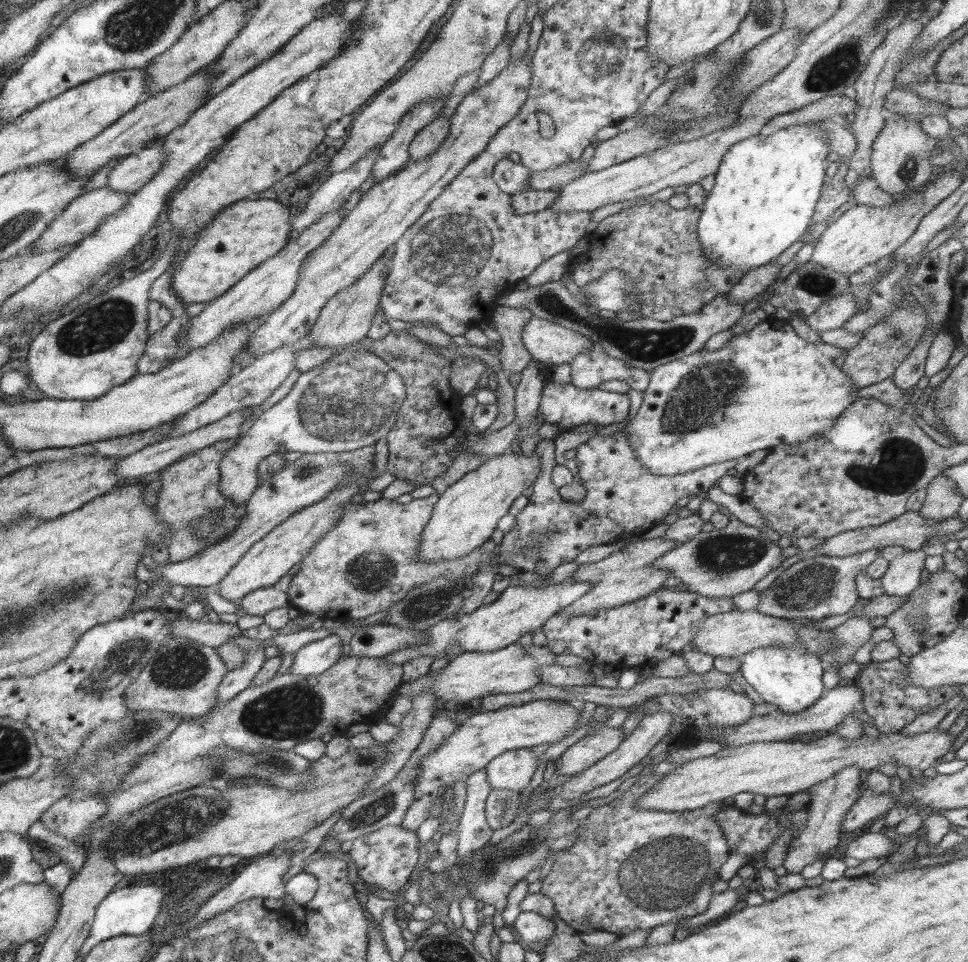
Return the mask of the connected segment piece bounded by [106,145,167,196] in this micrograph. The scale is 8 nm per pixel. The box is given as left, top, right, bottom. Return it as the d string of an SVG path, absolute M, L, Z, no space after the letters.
M146 146L118 161L108 175L106 187L132 196L160 172L166 159L167 154L161 146Z

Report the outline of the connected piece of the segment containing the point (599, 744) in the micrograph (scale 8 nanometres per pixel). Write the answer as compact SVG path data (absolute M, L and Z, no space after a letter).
M602 725L591 735L572 744L560 758L555 760L558 774L572 777L584 772L590 765L615 752L625 738L621 728L607 725Z

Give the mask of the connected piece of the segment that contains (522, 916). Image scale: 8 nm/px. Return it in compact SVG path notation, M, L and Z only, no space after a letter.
M520 911L512 925L515 932L518 932L523 945L526 942L538 942L544 938L550 939L555 930L554 921L537 912Z

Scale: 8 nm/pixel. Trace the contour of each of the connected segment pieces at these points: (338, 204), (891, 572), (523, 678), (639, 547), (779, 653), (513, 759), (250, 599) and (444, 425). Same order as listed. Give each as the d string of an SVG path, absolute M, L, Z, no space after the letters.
M379 148L368 151L360 160L357 160L346 170L332 173L312 194L306 209L300 214L296 222L290 226L289 239L295 239L308 228L314 221L320 220L328 212L338 212L347 202L350 193L360 188L368 176L371 175L373 164L378 156Z
M922 549L902 553L893 561L881 578L881 585L886 594L893 597L908 597L920 585L920 572L924 568L926 553Z
M520 643L509 644L492 652L462 652L434 674L427 674L417 681L403 681L394 689L392 696L395 699L400 695L408 695L414 699L428 690L436 696L436 700L455 708L472 699L488 695L522 693L542 683L536 676L539 666L557 665L556 656L557 654L547 646L521 647Z
M664 537L649 540L640 538L639 541L626 545L620 551L612 552L608 557L598 562L578 565L576 573L570 580L572 582L590 583L593 587L558 613L562 613L567 617L580 616L584 613L594 612L599 608L619 607L652 594L655 590L660 589L662 583L666 582L669 577L668 571L657 569L653 565L655 560L676 547L677 542Z
M801 640L789 648L755 648L741 658L739 670L746 682L762 697L764 703L774 704L786 714L803 712L820 699L825 687L823 675L825 664L820 657L810 654Z
M528 748L504 752L485 766L492 789L521 791L528 786L538 765L538 760Z
M274 585L257 588L246 593L242 598L242 609L250 616L264 616L273 608L292 606L287 594L274 588Z
M392 329L382 340L366 337L366 345L370 353L385 360L389 368L401 376L405 386L406 399L386 436L389 450L387 472L396 479L412 481L418 487L431 485L437 476L449 469L467 434L464 419L457 408L462 398L449 384L452 362L438 356L406 330Z

